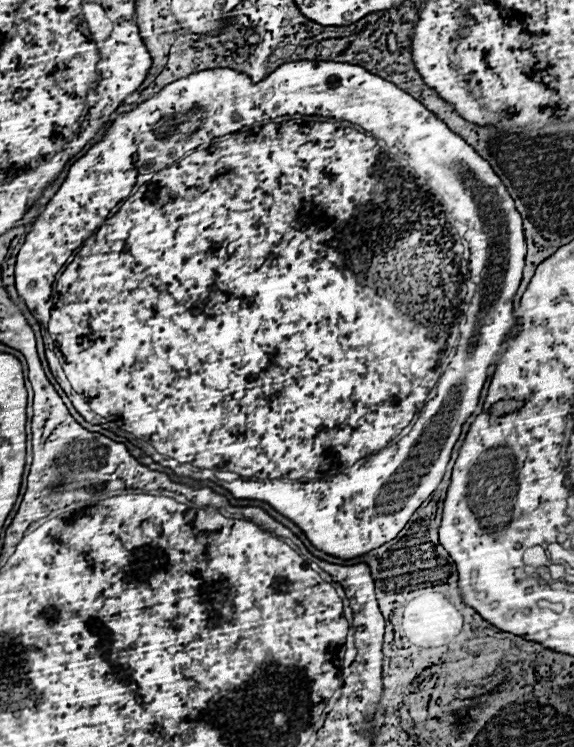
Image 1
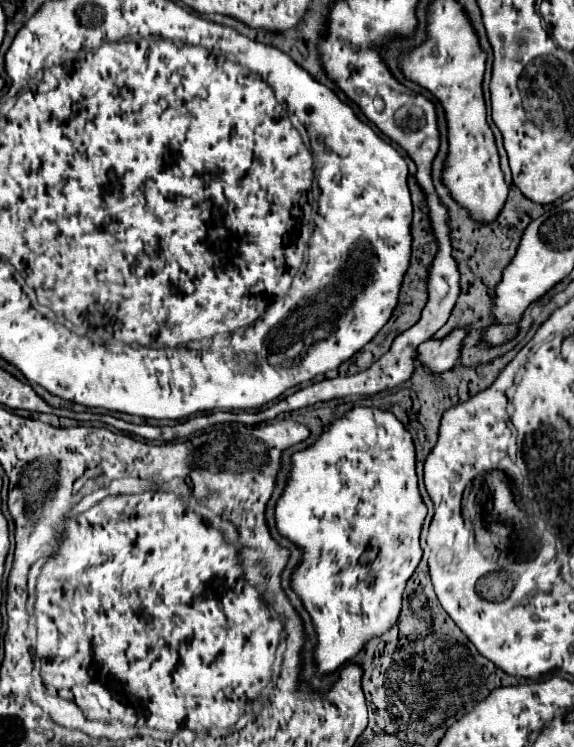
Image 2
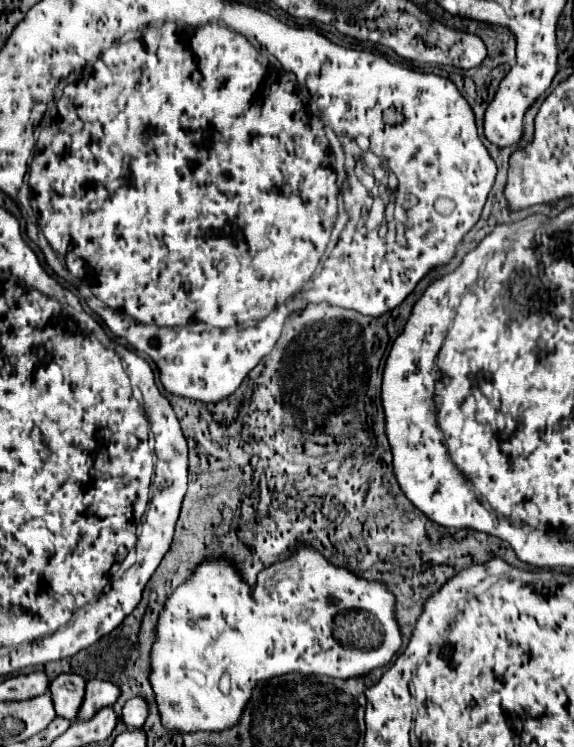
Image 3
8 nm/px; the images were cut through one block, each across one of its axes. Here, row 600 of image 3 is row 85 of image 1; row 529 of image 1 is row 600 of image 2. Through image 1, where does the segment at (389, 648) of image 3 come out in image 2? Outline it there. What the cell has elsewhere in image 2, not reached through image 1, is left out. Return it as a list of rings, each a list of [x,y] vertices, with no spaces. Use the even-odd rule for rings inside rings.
[[[352,408],[332,424],[324,426],[316,444],[290,456],[290,474],[276,502],[274,520],[280,536],[288,538],[302,552],[300,564],[292,572],[290,586],[314,622],[316,646],[312,656],[318,676],[342,668],[372,638],[384,636],[384,632],[396,624],[406,582],[412,578],[422,558],[418,540],[425,518],[426,504],[418,490],[416,448],[412,436],[388,410]],[[372,538],[380,538],[380,552],[372,564],[364,564],[364,558],[372,548]]]

